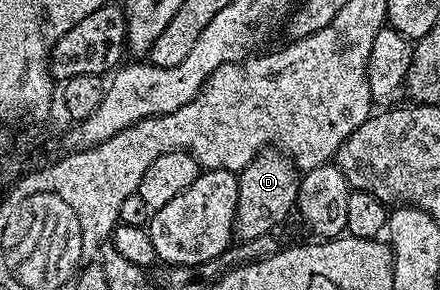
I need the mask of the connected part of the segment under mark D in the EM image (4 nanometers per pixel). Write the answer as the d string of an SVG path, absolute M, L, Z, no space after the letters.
M276 147L264 148L259 155L239 173L239 202L233 223L238 241L254 240L268 236L294 211L297 203L299 169L284 152Z

